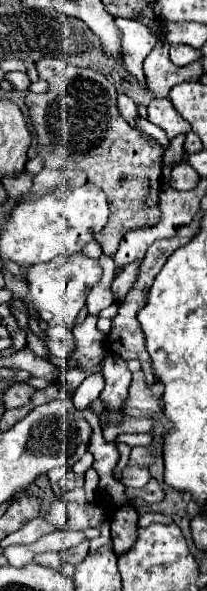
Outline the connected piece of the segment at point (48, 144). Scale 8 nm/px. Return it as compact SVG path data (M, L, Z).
M46 57L36 61L40 79L50 83L48 93L26 95L26 107L32 125L38 135L36 153L42 157L48 169L80 169L86 173L88 183L100 187L110 205L110 219L102 233L96 233L96 241L102 253L114 257L118 243L130 229L142 229L158 225L160 221L160 169L162 169L162 145L130 127L118 107L116 89L98 71L70 67L58 57Z

